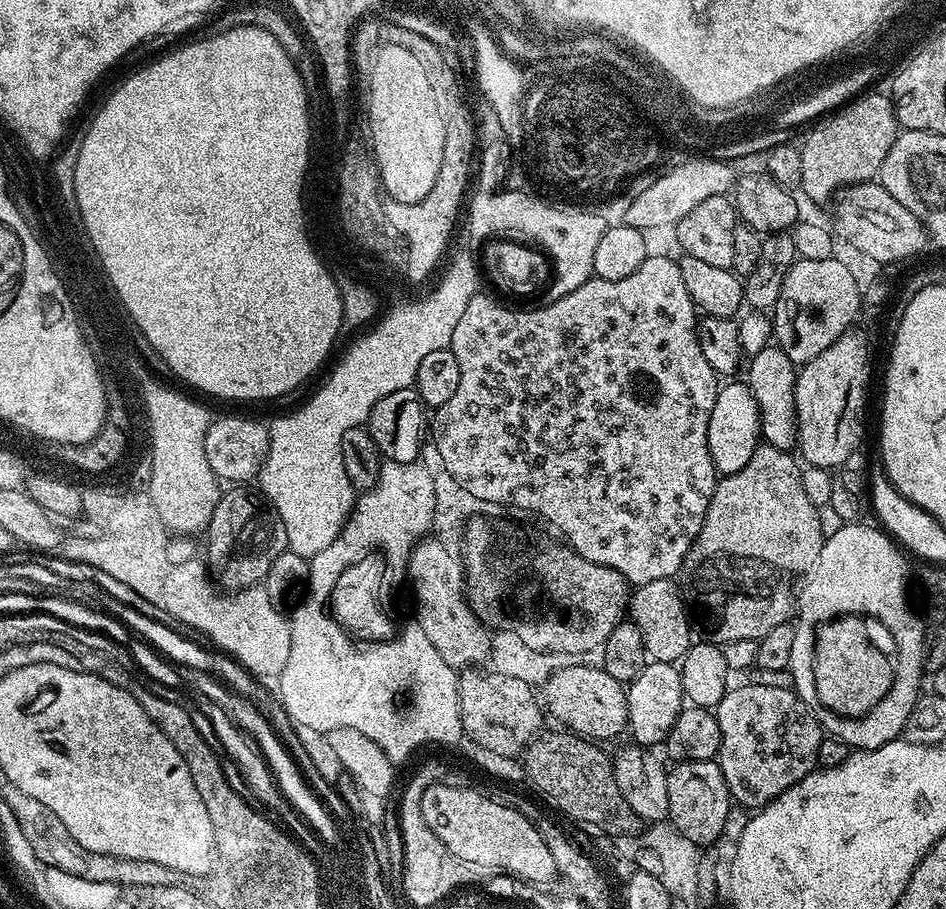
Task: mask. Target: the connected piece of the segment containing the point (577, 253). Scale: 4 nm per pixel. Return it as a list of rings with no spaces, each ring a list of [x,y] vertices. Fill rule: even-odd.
[[[488,169],[484,172],[486,182],[479,184],[471,193],[472,205],[467,205],[468,224],[473,228],[472,240],[479,242],[488,232],[512,232],[512,236],[528,236],[528,240],[540,240],[540,244],[550,248],[550,294],[542,300],[542,306],[558,302],[570,290],[578,290],[582,282],[591,280],[594,270],[594,253],[602,234],[610,227],[596,210],[587,213],[559,212],[545,207],[524,195],[503,195],[498,188],[498,180]]]

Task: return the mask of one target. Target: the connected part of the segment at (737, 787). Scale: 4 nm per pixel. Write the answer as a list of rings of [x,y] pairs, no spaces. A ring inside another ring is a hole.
[[[742,686],[742,690],[730,690],[715,708],[720,731],[720,754],[718,763],[722,778],[726,778],[728,793],[741,808],[759,810],[769,804],[778,794],[790,790],[802,778],[806,778],[817,767],[818,746],[826,733],[816,720],[813,709],[796,696],[792,688],[782,686]]]

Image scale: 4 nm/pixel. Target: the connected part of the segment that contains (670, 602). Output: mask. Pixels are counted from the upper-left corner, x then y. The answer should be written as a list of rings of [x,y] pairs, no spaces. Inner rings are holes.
[[[675,579],[646,582],[631,593],[627,615],[642,634],[642,646],[646,646],[649,661],[657,660],[676,664],[683,660],[694,643],[694,620],[686,603],[685,593]]]

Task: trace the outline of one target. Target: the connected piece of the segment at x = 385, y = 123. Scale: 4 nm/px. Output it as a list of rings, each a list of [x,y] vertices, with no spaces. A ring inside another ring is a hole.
[[[387,45],[382,50],[380,58],[381,65],[374,74],[376,91],[372,93],[372,118],[367,123],[372,137],[372,153],[380,167],[380,182],[383,191],[398,202],[421,202],[434,186],[439,166],[442,165],[447,126],[444,124],[442,114],[439,113],[434,87],[418,57],[406,45]]]

